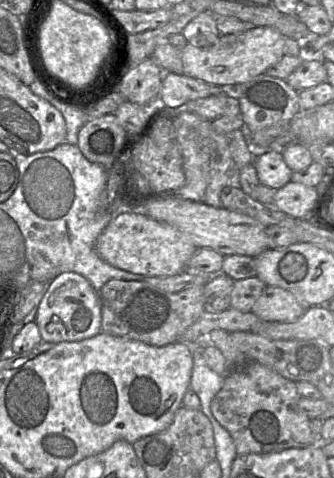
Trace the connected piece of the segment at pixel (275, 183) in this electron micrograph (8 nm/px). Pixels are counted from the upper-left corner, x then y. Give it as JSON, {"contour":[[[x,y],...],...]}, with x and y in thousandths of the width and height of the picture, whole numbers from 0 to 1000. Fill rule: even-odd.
{"contour":[[[841,312],[763,314],[757,345],[790,389],[829,397],[871,379],[877,360],[853,341]]]}

